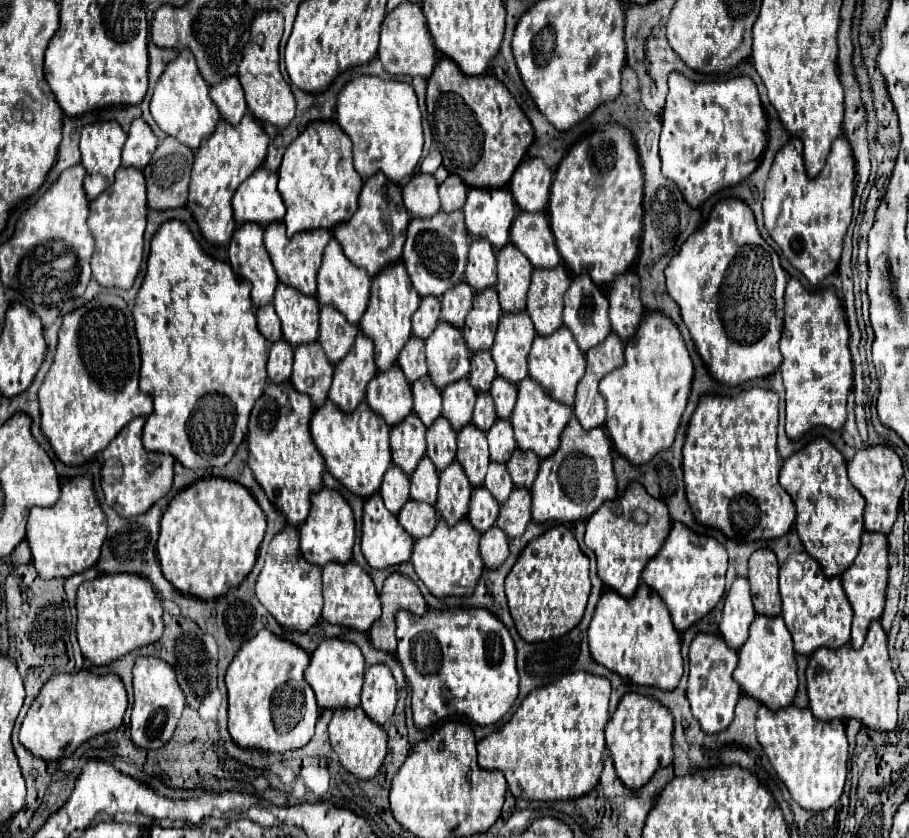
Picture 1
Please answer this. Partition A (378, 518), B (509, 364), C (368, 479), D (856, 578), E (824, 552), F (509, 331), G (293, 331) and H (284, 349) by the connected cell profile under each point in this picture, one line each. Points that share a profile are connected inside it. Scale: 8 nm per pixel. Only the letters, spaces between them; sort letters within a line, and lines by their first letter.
A
B F
C
D
E
G
H

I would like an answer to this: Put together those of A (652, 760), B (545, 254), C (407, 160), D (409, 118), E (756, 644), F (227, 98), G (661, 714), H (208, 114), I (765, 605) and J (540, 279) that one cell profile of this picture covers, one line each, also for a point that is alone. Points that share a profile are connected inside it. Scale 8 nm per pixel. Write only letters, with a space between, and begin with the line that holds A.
A G
B
C D
E
F
H
I
J

